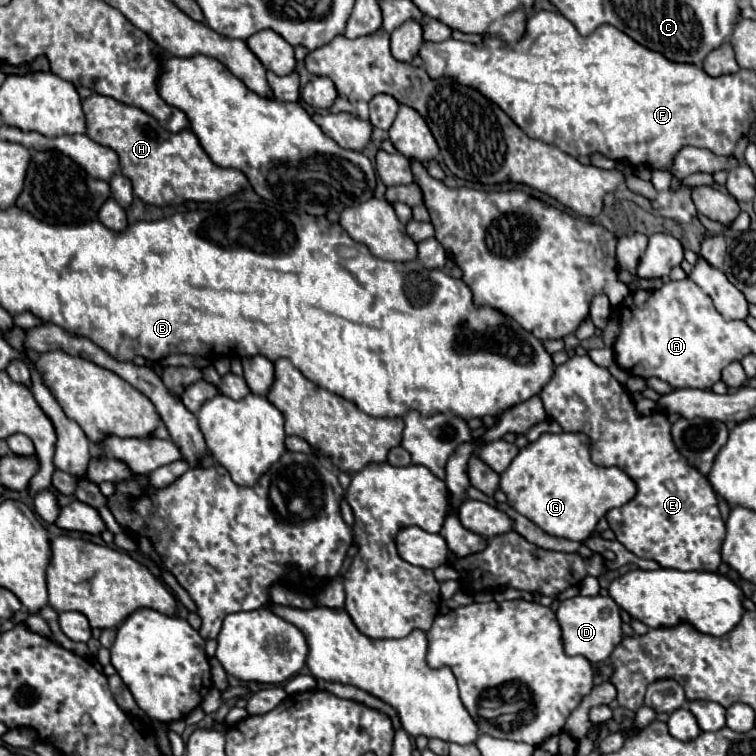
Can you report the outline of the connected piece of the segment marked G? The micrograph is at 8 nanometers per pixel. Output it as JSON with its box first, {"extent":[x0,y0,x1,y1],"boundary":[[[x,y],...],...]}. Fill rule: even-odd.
{"extent":[499,432,637,542],"boundary":[[[561,432],[561,434],[543,434],[537,442],[527,444],[501,474],[499,488],[507,494],[507,502],[513,510],[527,516],[541,530],[551,536],[583,542],[595,532],[597,522],[611,510],[619,508],[635,498],[637,484],[617,466],[597,466],[591,460],[591,440],[583,432]]]}

